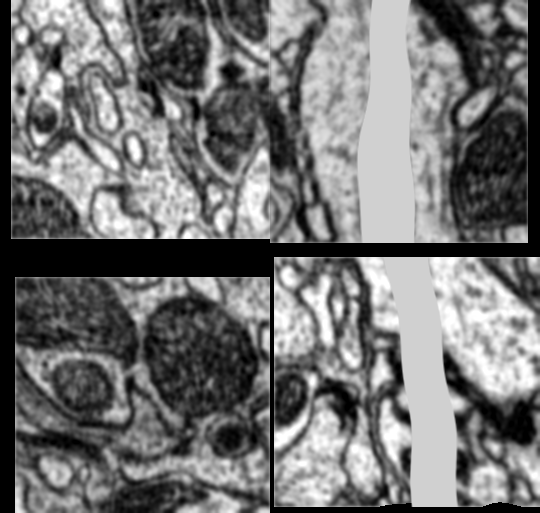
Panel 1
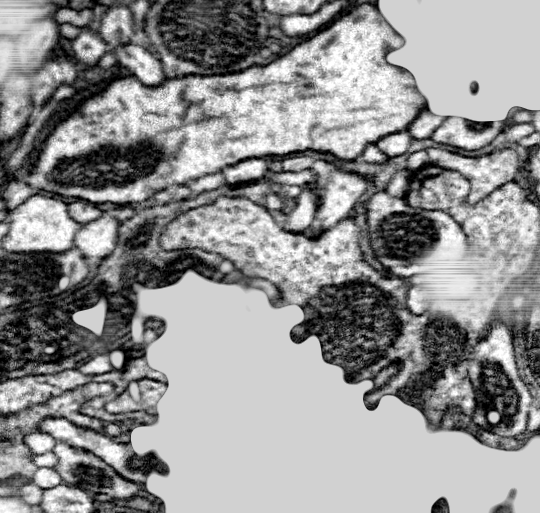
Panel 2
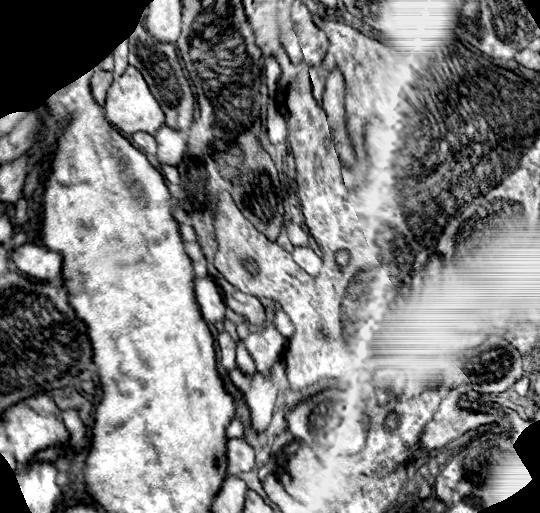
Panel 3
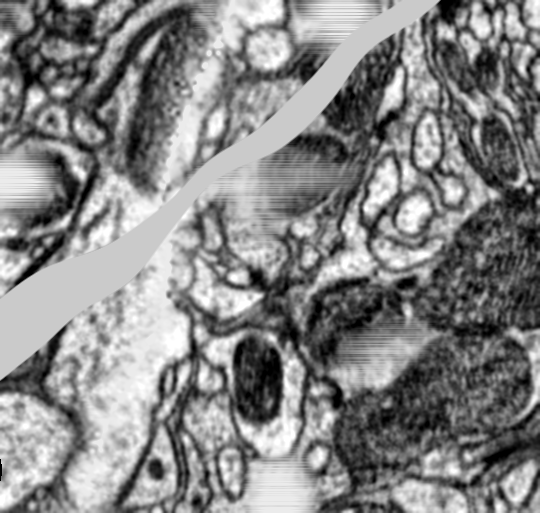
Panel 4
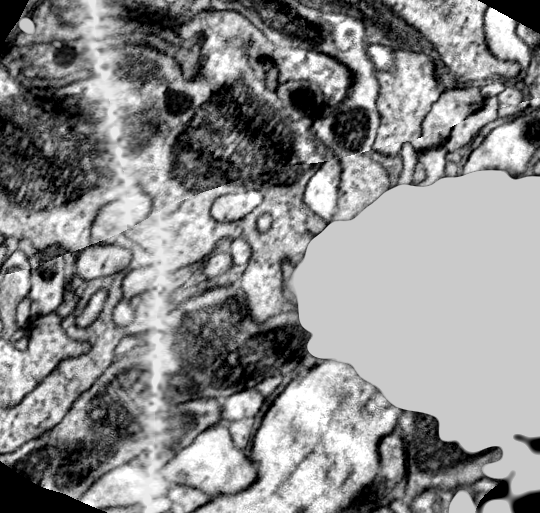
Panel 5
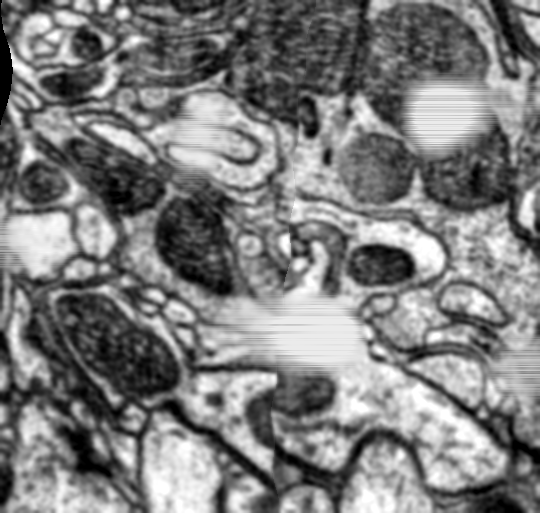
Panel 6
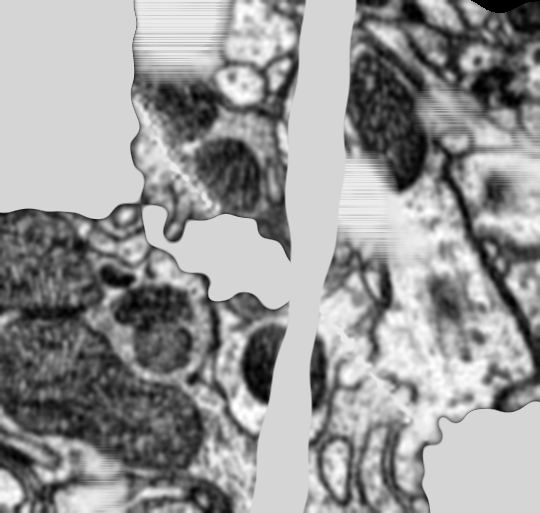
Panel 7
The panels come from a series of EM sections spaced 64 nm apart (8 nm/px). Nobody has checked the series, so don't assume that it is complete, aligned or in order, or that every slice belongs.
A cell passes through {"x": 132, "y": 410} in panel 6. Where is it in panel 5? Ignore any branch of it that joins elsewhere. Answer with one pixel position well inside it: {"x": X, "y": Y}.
{"x": 392, "y": 463}

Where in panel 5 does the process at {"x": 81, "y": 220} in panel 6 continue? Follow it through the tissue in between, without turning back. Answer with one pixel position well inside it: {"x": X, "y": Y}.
{"x": 234, "y": 406}

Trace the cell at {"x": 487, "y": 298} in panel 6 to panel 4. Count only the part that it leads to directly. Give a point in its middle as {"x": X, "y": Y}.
{"x": 231, "y": 460}

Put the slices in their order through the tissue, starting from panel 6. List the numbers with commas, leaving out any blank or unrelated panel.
6, 7, 4, 2, 3, 1, 5

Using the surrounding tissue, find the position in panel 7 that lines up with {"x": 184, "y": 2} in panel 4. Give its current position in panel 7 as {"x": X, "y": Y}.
{"x": 375, "y": 31}

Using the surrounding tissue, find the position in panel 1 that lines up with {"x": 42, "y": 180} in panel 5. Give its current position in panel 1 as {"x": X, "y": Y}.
{"x": 33, "y": 217}

